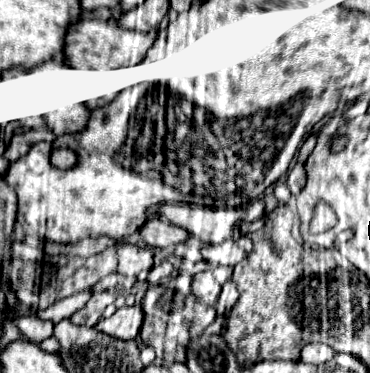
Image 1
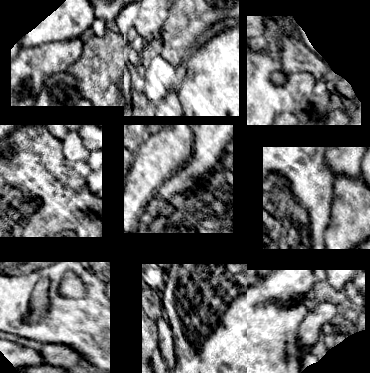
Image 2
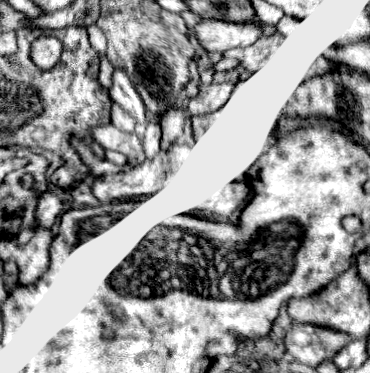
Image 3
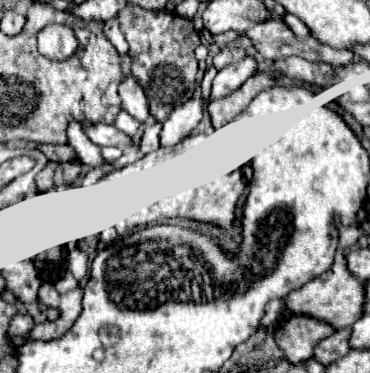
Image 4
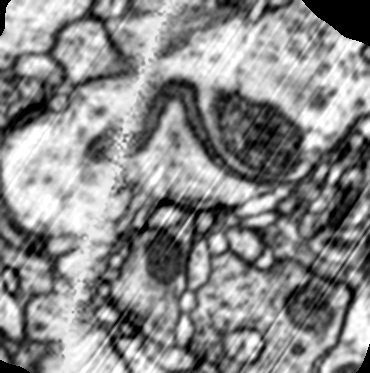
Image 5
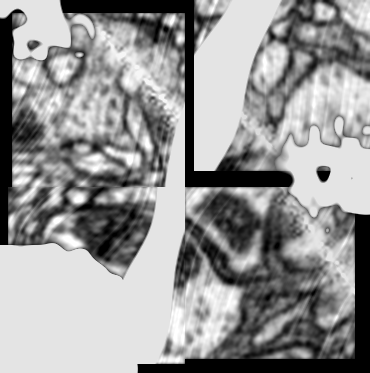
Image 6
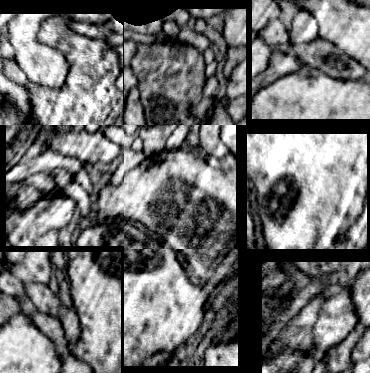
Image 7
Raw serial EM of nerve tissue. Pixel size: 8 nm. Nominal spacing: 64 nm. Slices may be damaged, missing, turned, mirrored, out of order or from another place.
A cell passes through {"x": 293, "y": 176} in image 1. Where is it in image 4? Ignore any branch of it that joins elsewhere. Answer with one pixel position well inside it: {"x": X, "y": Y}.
{"x": 77, "y": 261}

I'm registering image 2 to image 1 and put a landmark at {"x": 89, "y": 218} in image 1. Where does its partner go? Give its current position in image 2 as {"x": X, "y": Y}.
{"x": 221, "y": 78}

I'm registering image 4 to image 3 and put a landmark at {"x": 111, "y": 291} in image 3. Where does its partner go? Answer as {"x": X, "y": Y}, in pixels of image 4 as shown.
{"x": 104, "y": 309}

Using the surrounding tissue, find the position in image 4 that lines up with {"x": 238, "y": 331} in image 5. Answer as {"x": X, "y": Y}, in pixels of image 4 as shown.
{"x": 64, "y": 51}

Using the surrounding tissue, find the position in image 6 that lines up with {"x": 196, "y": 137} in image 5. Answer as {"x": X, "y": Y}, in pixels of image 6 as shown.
{"x": 213, "y": 225}

